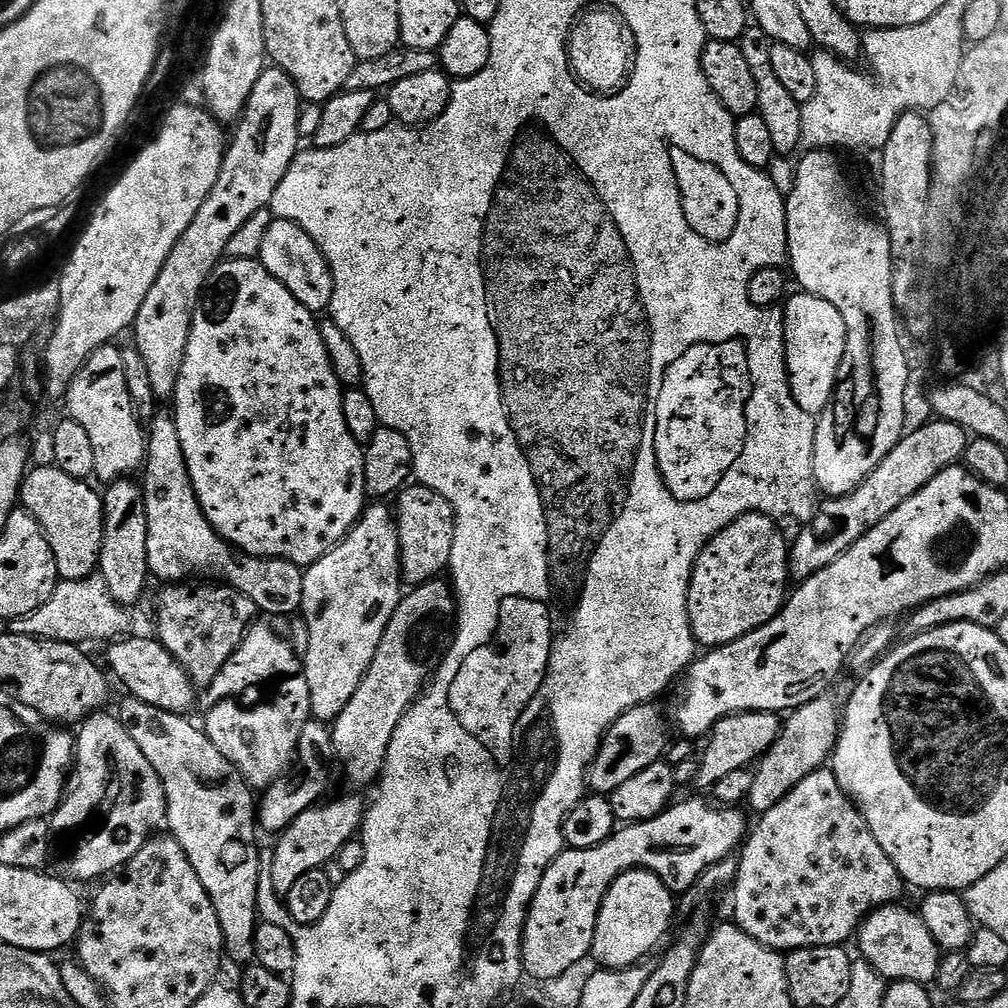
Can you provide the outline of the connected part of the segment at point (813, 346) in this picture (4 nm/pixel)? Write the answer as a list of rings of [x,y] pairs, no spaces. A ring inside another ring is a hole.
[[[803,290],[797,293],[797,296],[789,295],[782,308],[788,381],[794,402],[798,402],[806,414],[818,418],[823,412],[829,411],[832,403],[836,371],[840,368],[842,354],[846,350],[846,322],[842,322],[842,314],[838,314],[830,302]]]

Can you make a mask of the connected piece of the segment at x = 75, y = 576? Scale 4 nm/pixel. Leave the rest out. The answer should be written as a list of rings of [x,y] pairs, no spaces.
[[[54,466],[33,467],[20,487],[20,504],[42,526],[56,559],[56,574],[61,581],[84,580],[100,567],[104,533],[104,501],[88,480],[70,478]]]

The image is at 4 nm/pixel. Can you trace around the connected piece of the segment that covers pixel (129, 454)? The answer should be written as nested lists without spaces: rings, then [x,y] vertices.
[[[115,343],[102,345],[86,358],[68,387],[67,400],[67,415],[86,429],[94,449],[95,479],[111,482],[141,471],[146,459],[146,428],[136,416],[137,401],[126,386],[122,352]]]

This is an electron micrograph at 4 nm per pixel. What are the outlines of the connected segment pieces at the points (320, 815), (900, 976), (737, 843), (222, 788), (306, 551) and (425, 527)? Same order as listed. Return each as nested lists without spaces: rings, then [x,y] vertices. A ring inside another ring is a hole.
[[[363,795],[344,796],[341,800],[321,802],[314,808],[307,808],[285,832],[279,833],[276,849],[272,852],[272,888],[280,895],[287,897],[290,886],[302,878],[302,874],[310,874],[310,870],[324,868],[335,861],[336,856],[359,833],[364,822],[366,800]]]
[[[901,906],[877,908],[865,918],[858,929],[859,955],[879,976],[889,982],[905,980],[928,986],[940,969],[942,949],[934,942],[934,934],[926,930],[926,922],[919,911]]]
[[[684,800],[673,803],[662,814],[638,824],[624,824],[617,827],[611,836],[593,848],[568,848],[561,852],[553,864],[546,870],[532,904],[528,908],[528,917],[524,923],[524,971],[533,981],[544,981],[566,974],[574,962],[590,955],[596,923],[602,902],[610,886],[623,872],[633,872],[635,868],[644,868],[654,873],[674,894],[688,894],[695,889],[700,875],[710,866],[729,859],[743,845],[749,831],[750,820],[740,813],[736,806],[721,806],[715,802],[707,804],[704,800]]]
[[[124,698],[118,715],[130,738],[138,742],[138,750],[146,754],[146,762],[154,766],[164,784],[168,799],[167,831],[179,842],[182,850],[186,850],[194,874],[198,874],[202,886],[206,886],[206,894],[210,894],[210,902],[214,902],[214,914],[218,914],[218,926],[222,926],[224,935],[225,953],[233,956],[240,966],[247,965],[254,957],[254,934],[258,923],[256,903],[260,900],[260,848],[256,845],[258,800],[253,789],[249,788],[248,781],[236,765],[221,754],[214,742],[210,742],[203,727],[196,725],[195,728],[187,715],[167,712],[135,698]]]
[[[225,258],[210,274],[204,295],[192,319],[190,342],[186,346],[186,358],[182,362],[182,374],[178,378],[174,405],[174,419],[178,426],[178,438],[182,442],[182,454],[186,454],[186,466],[190,470],[192,485],[198,502],[216,533],[233,544],[241,552],[252,556],[277,556],[301,566],[321,560],[330,549],[335,548],[350,529],[360,520],[366,507],[364,491],[364,450],[354,434],[346,427],[346,414],[342,414],[342,398],[345,389],[336,376],[328,357],[317,317],[274,274],[270,274],[259,259]]]
[[[416,482],[395,497],[394,519],[400,539],[400,574],[403,583],[419,586],[437,579],[440,571],[443,573],[447,569],[456,537],[456,515],[450,502],[446,502],[442,494]]]

